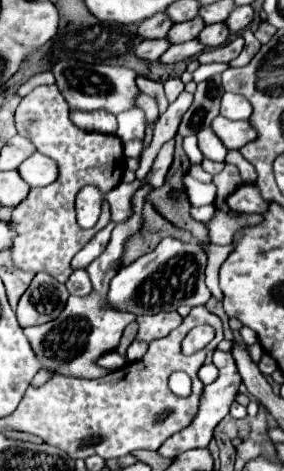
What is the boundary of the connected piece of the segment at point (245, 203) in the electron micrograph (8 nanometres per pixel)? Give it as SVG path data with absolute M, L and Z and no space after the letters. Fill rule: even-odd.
M241 185L227 197L227 203L231 211L239 213L263 213L267 209L267 201L259 195L255 185Z

